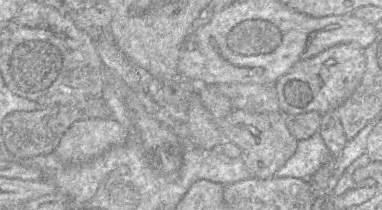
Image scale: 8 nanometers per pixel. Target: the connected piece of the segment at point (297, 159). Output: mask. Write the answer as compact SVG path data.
M317 132L308 139L298 141L295 153L276 171L275 176L309 180L332 158L321 134Z

